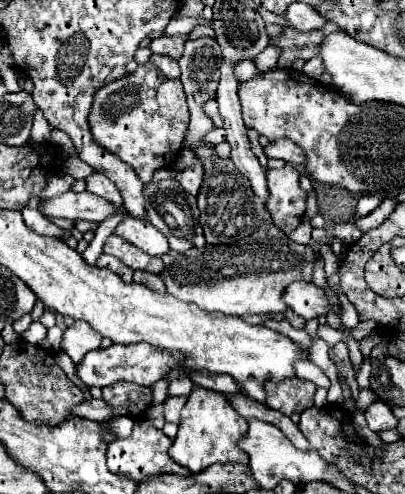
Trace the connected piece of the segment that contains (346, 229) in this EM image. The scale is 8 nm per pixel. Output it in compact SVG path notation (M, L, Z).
M345 222L336 225L333 231L333 236L339 238L347 245L356 243L363 235L362 231L359 231L355 225Z

